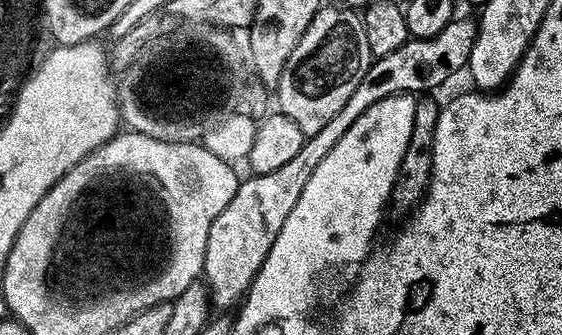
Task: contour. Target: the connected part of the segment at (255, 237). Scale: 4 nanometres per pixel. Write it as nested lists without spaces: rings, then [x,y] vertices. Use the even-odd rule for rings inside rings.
[[[460,16],[451,20],[433,39],[410,38],[392,53],[373,59],[369,67],[363,69],[361,81],[348,102],[324,124],[323,130],[303,143],[300,153],[291,162],[285,163],[280,170],[274,170],[271,174],[251,175],[248,180],[243,179],[239,183],[235,196],[208,230],[204,278],[215,309],[230,310],[226,308],[235,303],[234,308],[246,296],[266,256],[274,248],[276,238],[288,214],[296,206],[308,178],[352,126],[352,122],[368,106],[374,105],[383,97],[397,96],[400,92],[432,92],[430,90],[442,85],[458,70],[463,71],[468,64],[476,31],[473,21],[464,20]]]

